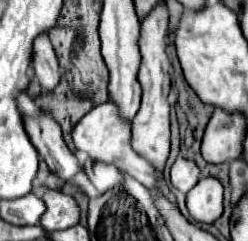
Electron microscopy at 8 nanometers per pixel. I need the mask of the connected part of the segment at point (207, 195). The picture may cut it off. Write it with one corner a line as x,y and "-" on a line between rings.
202,178
186,196
190,216
200,224
212,224
222,214
222,184
216,178

